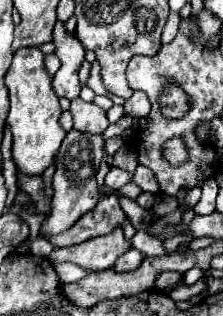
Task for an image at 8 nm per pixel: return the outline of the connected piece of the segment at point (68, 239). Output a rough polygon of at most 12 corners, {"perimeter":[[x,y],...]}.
{"perimeter":[[102,195],[78,223],[50,239],[54,247],[78,245],[112,233],[128,221],[114,195]]}

